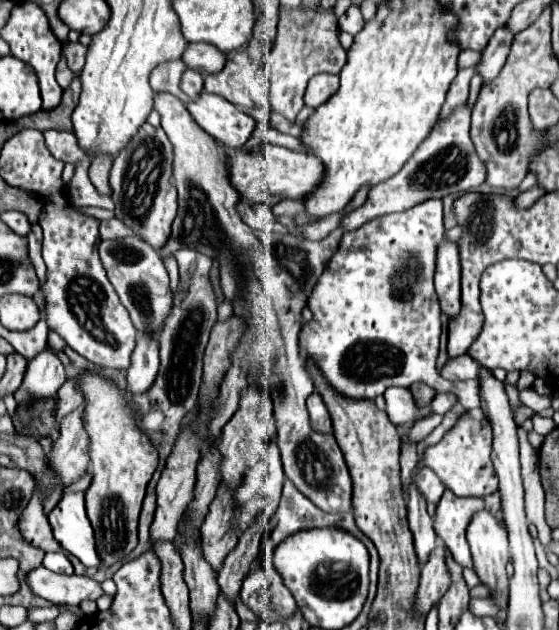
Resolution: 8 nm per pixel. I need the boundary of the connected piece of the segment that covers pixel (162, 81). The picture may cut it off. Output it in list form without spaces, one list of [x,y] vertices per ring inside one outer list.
[[[175,60],[175,62],[165,62],[165,64],[159,64],[151,74],[149,74],[149,84],[153,88],[153,92],[169,92],[173,96],[177,96],[179,100],[183,102],[189,102],[191,98],[185,96],[179,88],[179,80],[181,80],[181,74],[185,70],[185,64],[181,60]]]

